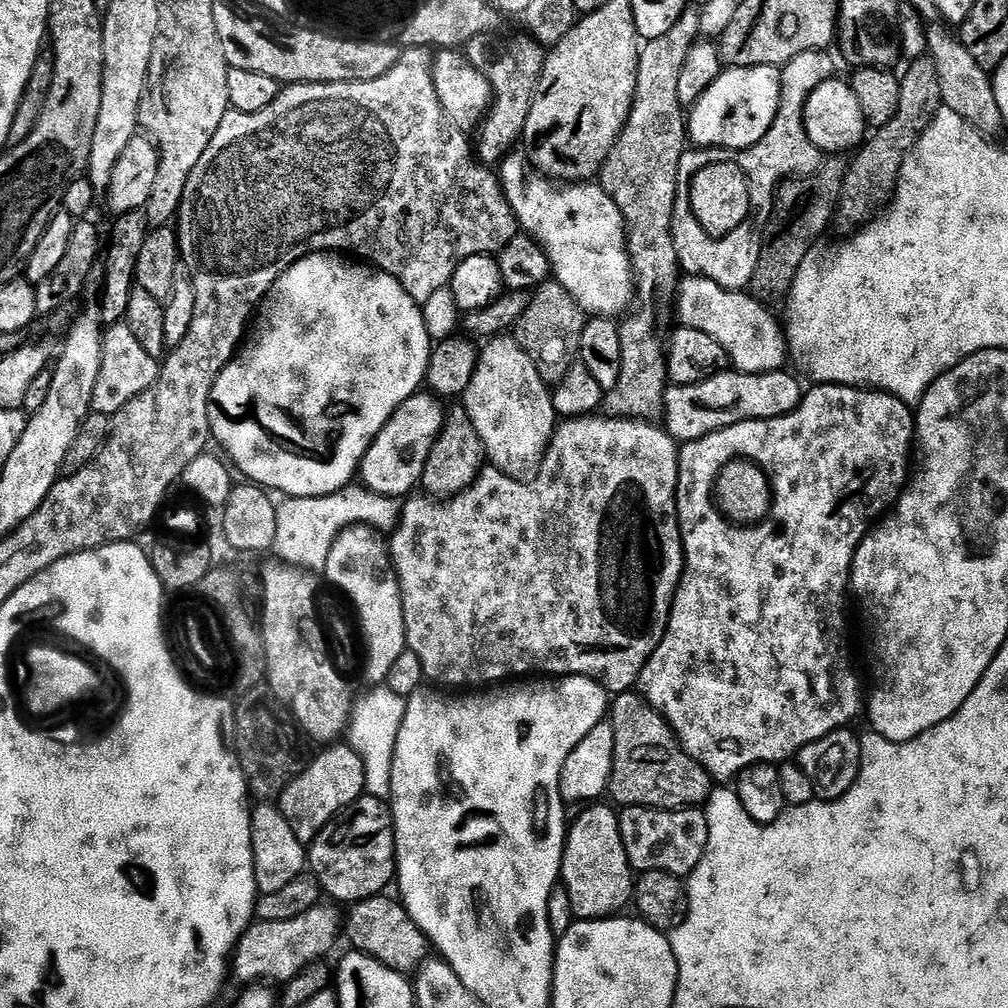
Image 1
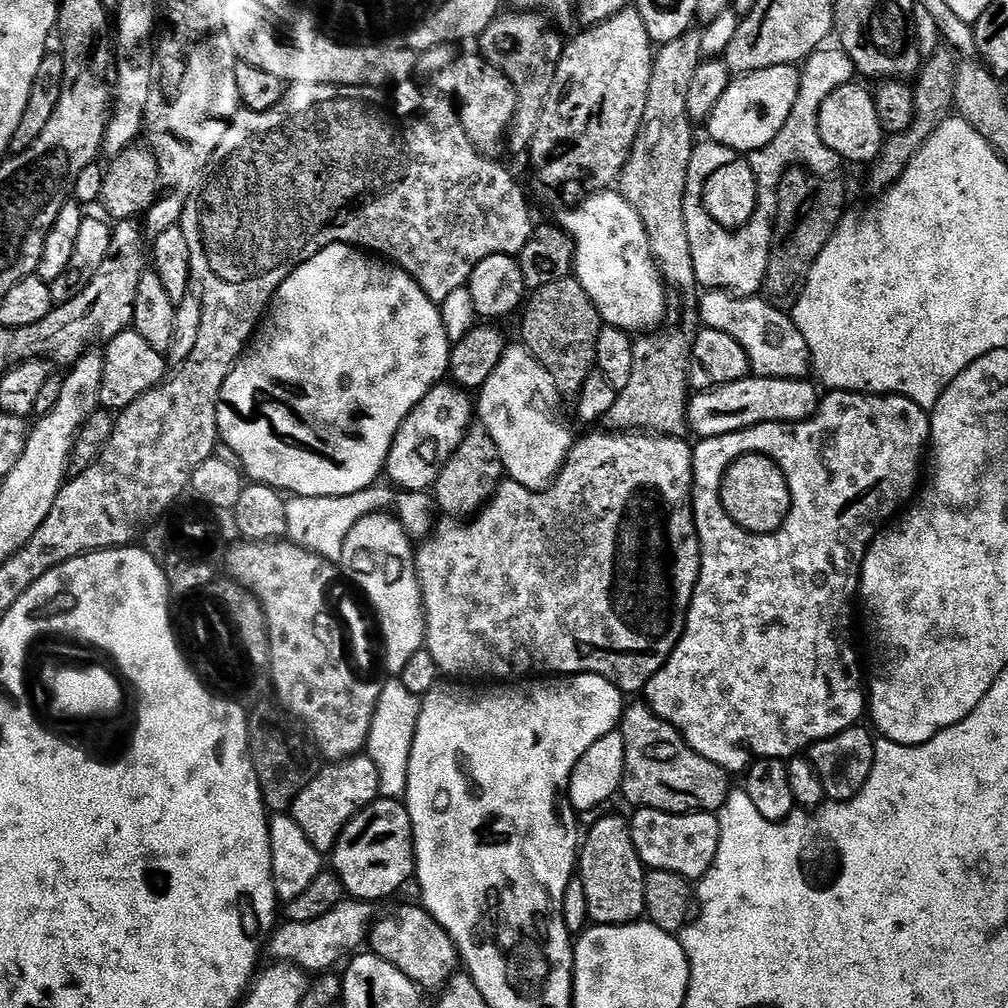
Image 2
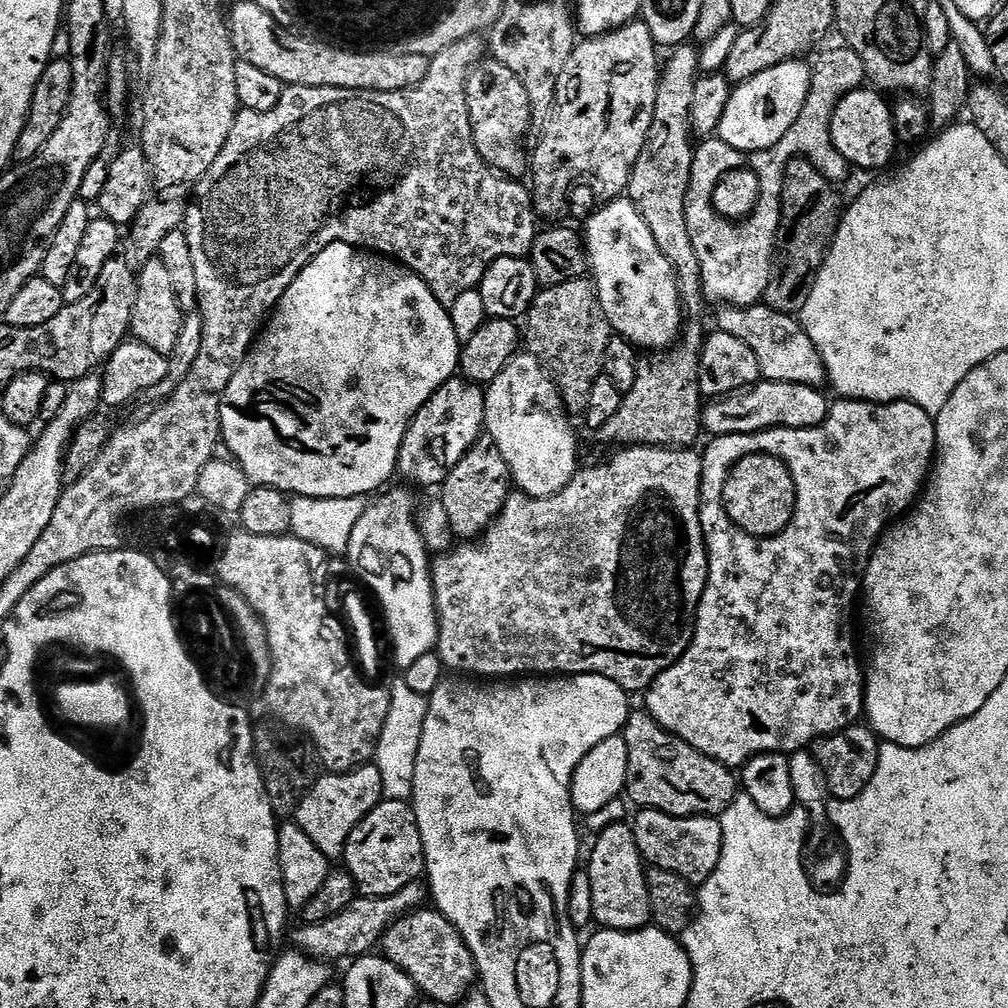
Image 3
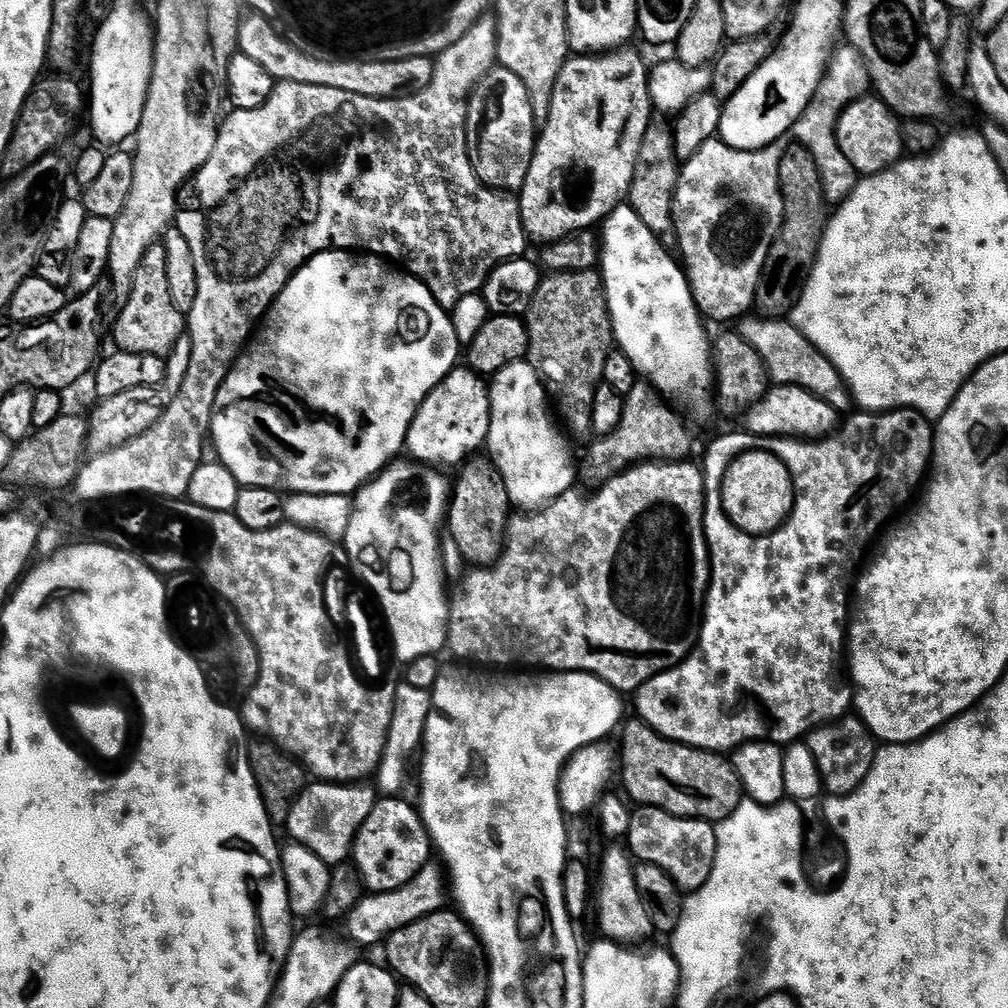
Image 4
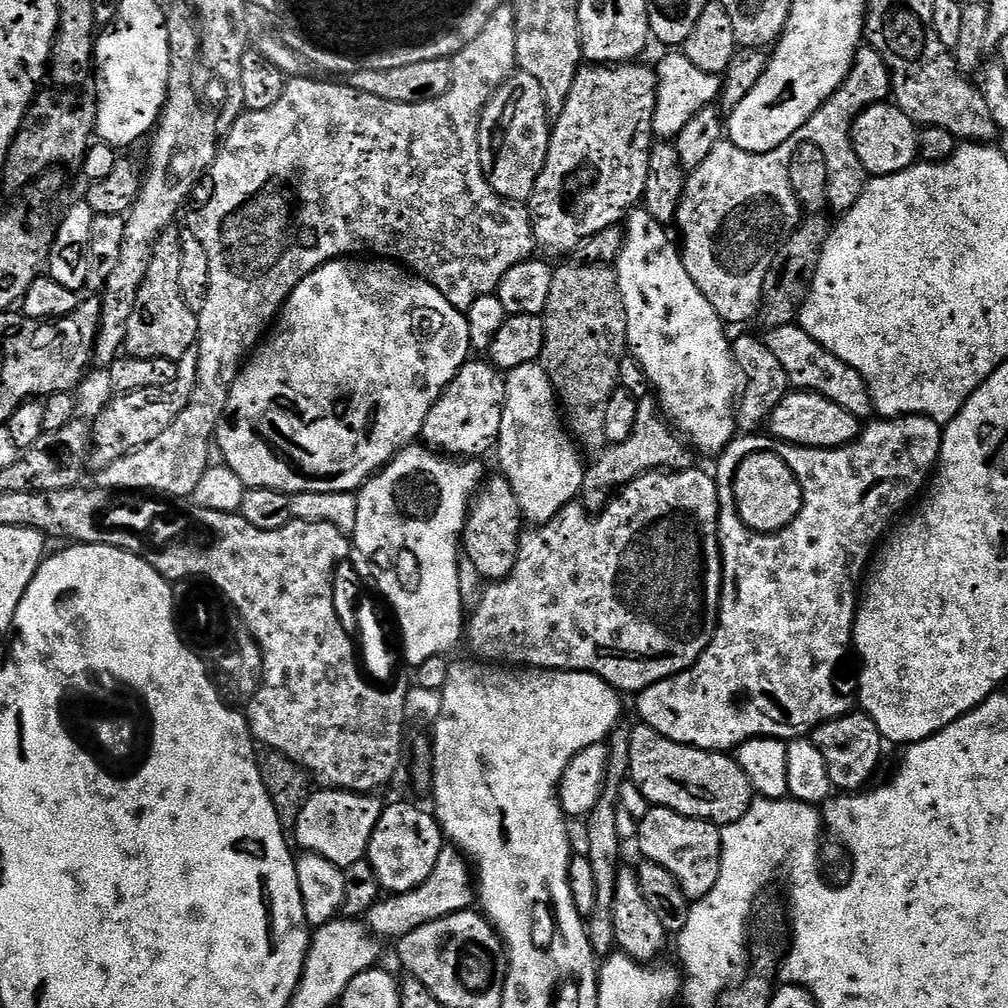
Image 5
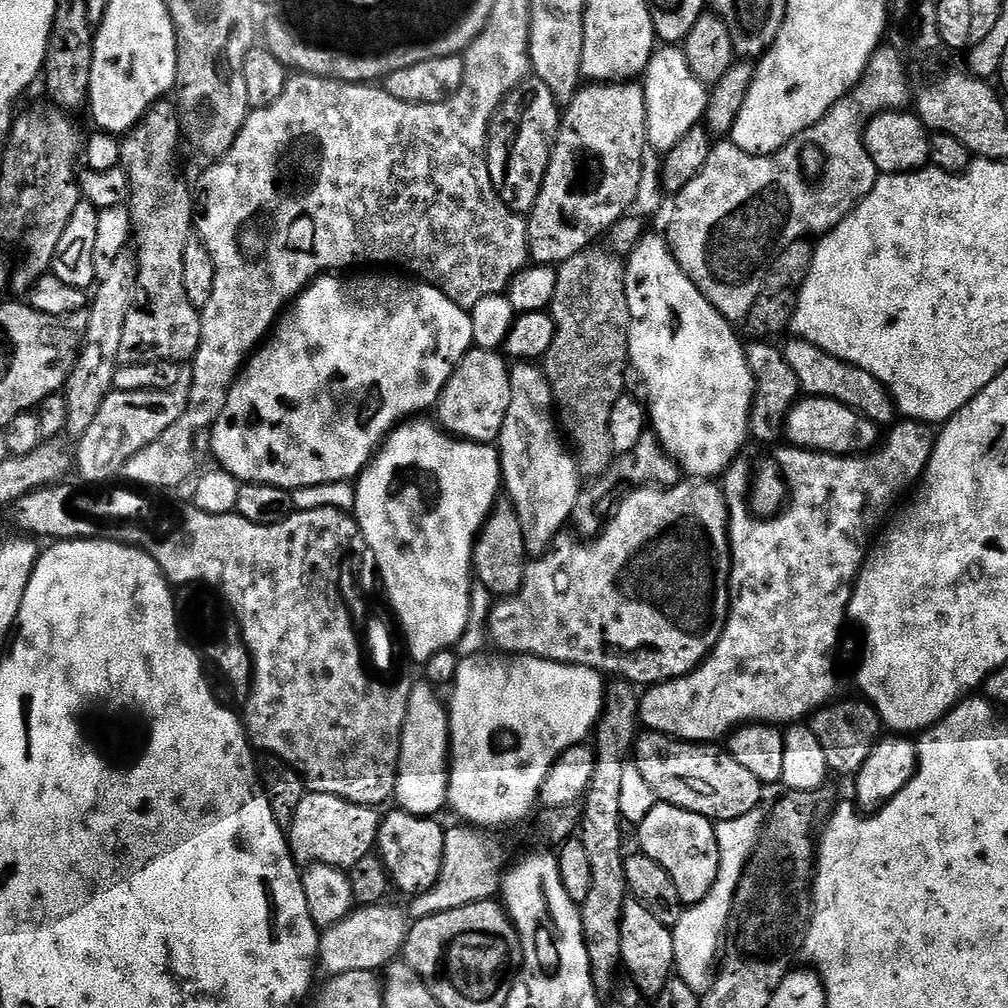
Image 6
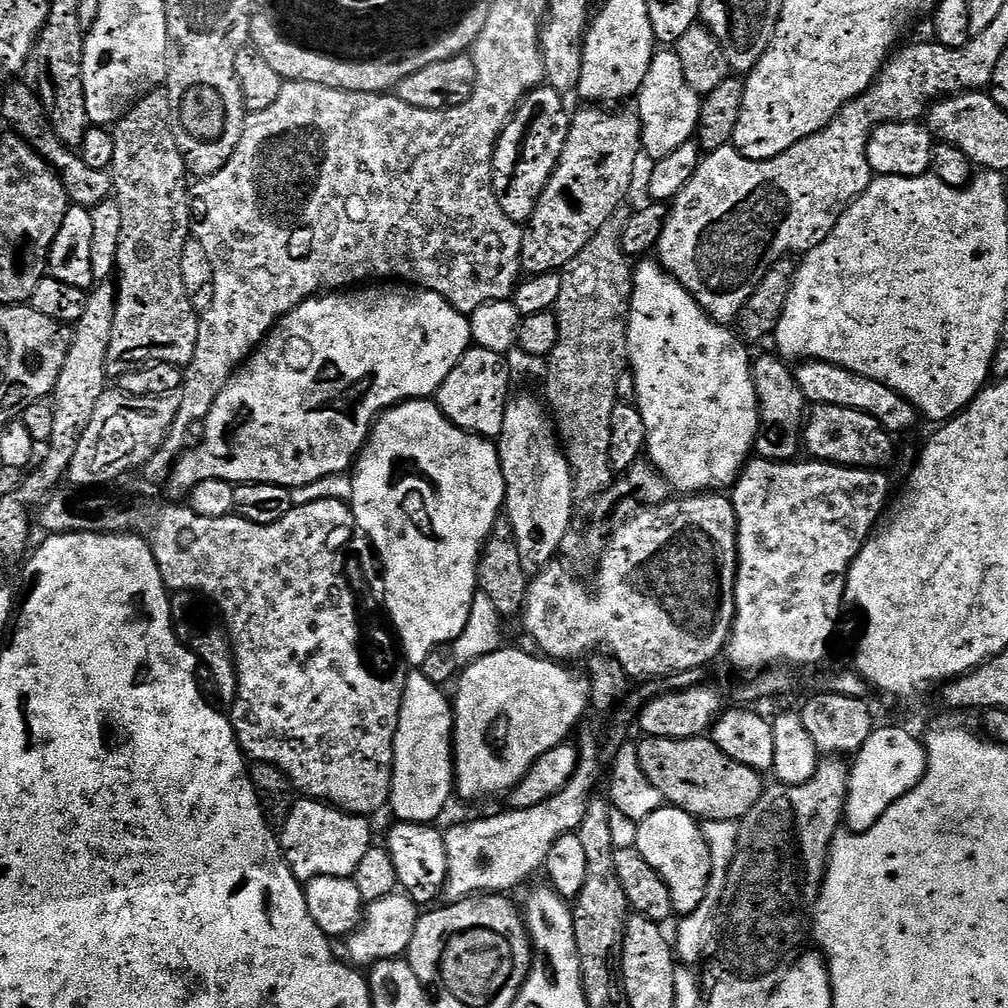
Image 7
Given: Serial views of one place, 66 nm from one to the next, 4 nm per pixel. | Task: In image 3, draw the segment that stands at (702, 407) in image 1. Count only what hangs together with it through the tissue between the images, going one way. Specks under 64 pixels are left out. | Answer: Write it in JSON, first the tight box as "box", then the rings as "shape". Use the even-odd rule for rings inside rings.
{"box":[702,380,830,437],"shape":[[[764,380],[739,394],[728,394],[716,398],[713,404],[702,408],[702,428],[709,437],[750,436],[754,432],[765,432],[771,428],[813,428],[828,416],[830,400],[823,396],[820,388],[805,384]]]}

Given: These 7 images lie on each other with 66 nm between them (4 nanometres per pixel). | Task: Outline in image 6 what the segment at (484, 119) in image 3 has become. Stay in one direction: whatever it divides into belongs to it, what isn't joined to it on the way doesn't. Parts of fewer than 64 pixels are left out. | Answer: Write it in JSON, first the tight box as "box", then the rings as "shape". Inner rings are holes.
{"box":[486,78,561,214],"shape":[[[525,78],[505,98],[500,111],[493,118],[488,128],[486,163],[494,190],[511,212],[527,214],[538,202],[560,129],[561,115],[561,105],[557,104],[550,86],[535,78]]]}

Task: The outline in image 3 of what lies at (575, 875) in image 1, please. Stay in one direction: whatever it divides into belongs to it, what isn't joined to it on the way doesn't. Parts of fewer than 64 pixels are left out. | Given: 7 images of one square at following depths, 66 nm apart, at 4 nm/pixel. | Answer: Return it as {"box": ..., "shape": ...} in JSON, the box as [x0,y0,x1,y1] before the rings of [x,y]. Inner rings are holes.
{"box":[587,823,653,932],"shape":[[[631,823],[612,824],[600,832],[592,853],[587,853],[588,888],[592,891],[592,916],[601,929],[613,928],[619,932],[637,932],[653,923],[646,861],[640,855]]]}

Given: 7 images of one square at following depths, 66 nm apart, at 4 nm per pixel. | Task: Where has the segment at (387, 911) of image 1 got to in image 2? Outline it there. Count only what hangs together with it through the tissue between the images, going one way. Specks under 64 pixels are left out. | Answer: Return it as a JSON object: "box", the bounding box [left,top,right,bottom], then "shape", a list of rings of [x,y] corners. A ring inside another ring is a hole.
{"box":[370,903,457,989],"shape":[[[419,903],[404,904],[379,920],[380,917],[370,928],[371,951],[402,970],[402,974],[406,974],[406,978],[413,980],[421,989],[443,985],[457,971],[456,943]]]}

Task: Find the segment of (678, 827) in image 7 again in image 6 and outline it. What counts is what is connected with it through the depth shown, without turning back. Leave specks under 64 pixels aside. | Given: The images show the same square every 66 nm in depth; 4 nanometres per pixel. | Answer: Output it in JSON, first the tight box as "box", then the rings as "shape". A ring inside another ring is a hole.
{"box":[638,802,719,906],"shape":[[[657,802],[638,826],[638,832],[639,851],[666,870],[684,906],[700,903],[710,894],[719,870],[718,838],[713,821],[673,804]]]}

